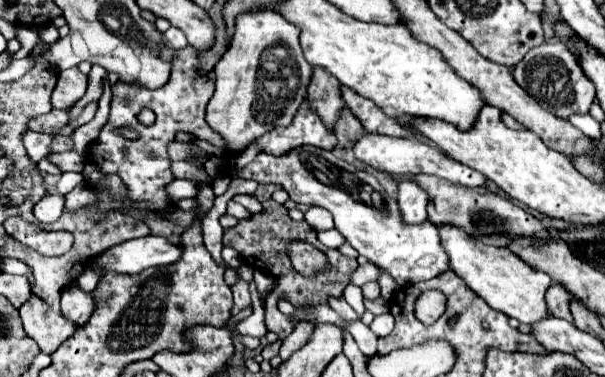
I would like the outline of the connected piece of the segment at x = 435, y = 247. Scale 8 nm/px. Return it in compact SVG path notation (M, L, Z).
M301 147L299 151L291 151L291 155L285 157L259 153L245 169L239 171L239 175L257 183L277 183L295 203L319 205L331 211L335 229L353 245L353 249L371 263L389 271L401 287L451 271L449 257L441 245L439 229L429 219L419 225L405 223L399 213L397 199L389 197L371 173L337 159L331 151Z

